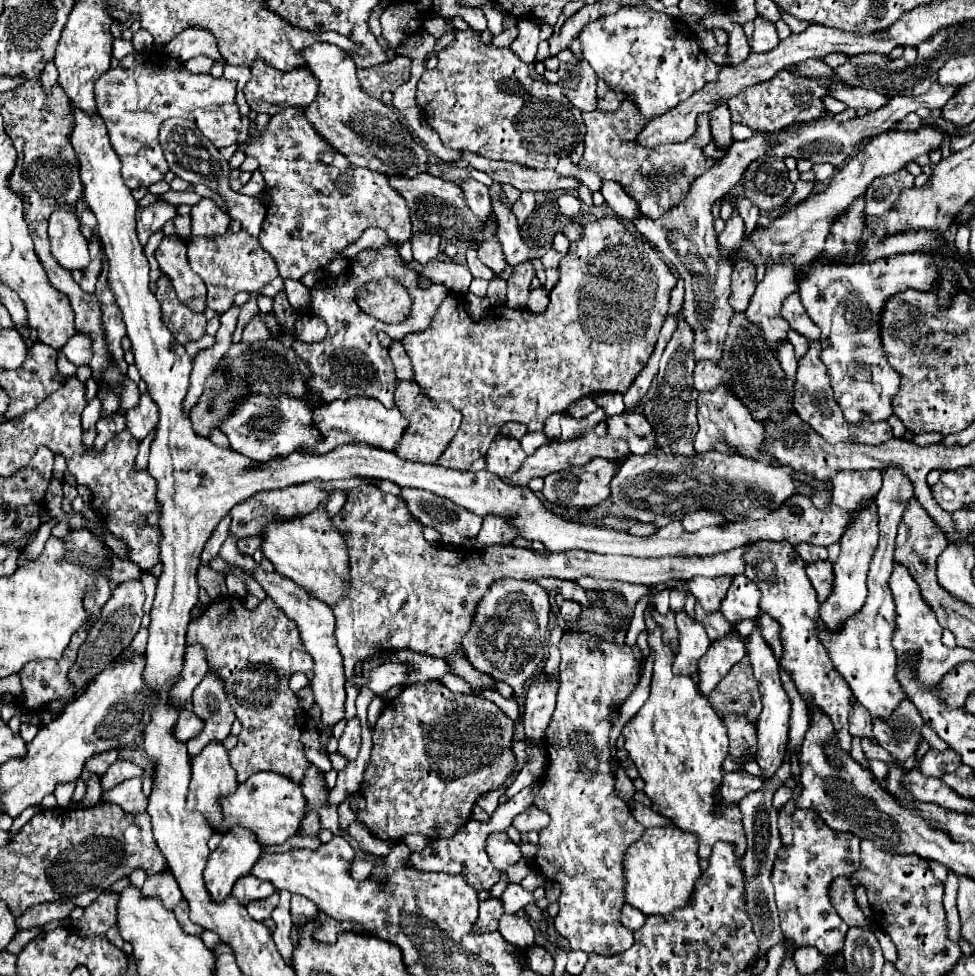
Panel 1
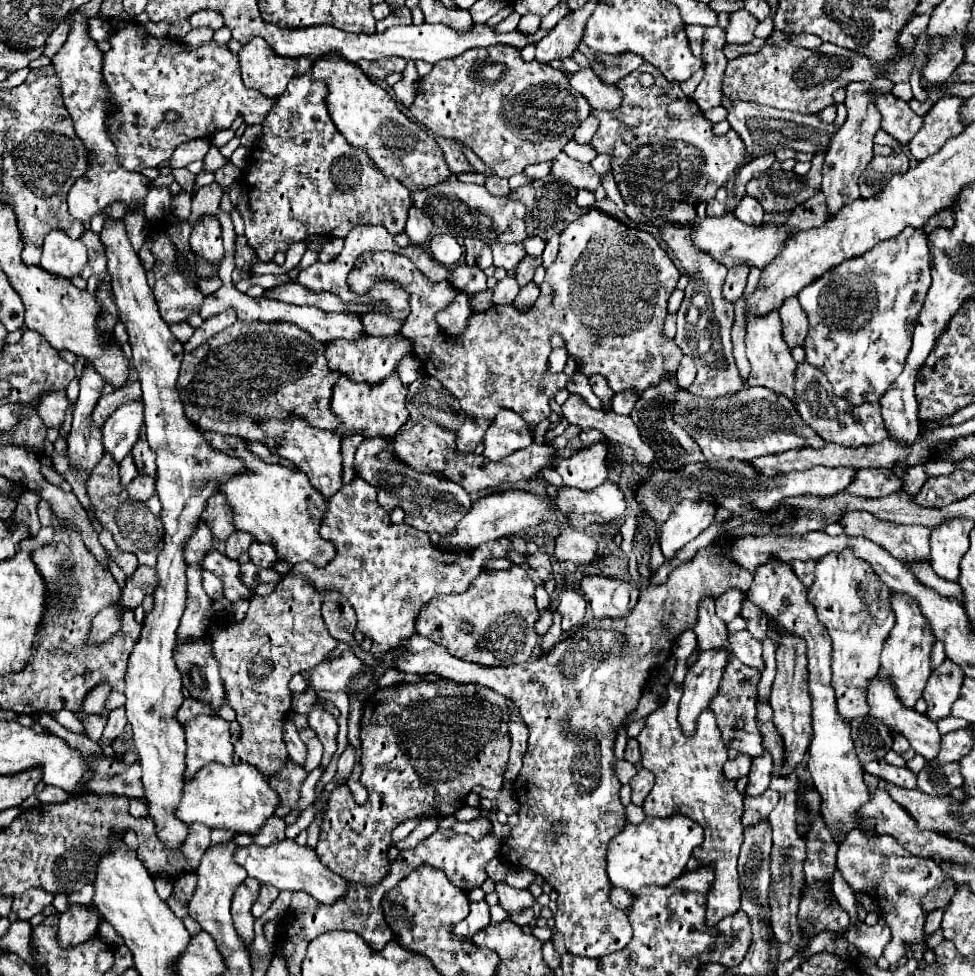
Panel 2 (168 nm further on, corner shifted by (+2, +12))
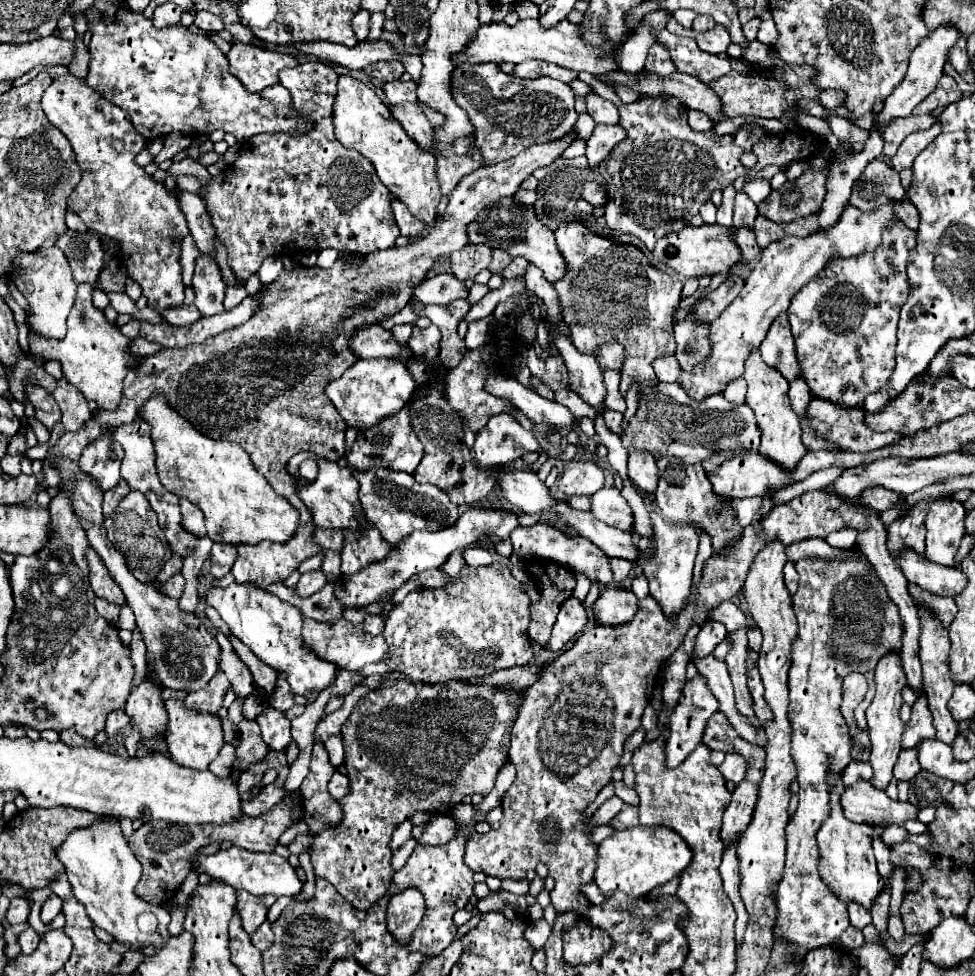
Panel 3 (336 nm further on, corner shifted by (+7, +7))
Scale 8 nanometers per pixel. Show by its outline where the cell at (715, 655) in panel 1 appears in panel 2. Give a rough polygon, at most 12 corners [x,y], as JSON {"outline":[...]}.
{"outline":[[721,650],[699,654],[679,702],[685,736],[717,696],[727,662]]}

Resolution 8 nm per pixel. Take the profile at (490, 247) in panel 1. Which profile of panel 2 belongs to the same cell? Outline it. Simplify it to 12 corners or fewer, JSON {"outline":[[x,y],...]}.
{"outline":[[495,244],[493,266],[511,270],[525,258],[523,244]]}

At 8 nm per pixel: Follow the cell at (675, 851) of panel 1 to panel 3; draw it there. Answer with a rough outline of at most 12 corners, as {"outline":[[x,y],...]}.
{"outline":[[670,827],[600,843],[602,893],[646,895],[680,875],[692,849]]}

